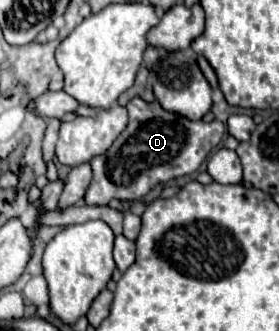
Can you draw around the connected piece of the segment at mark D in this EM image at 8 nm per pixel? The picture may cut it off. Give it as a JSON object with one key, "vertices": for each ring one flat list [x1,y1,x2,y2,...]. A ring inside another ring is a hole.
{"vertices":[[135,97,127,103,129,125,115,139,107,153,91,161,93,181,85,193,85,205,107,205,111,199,139,201,151,189,177,177,189,175,201,167,205,157,221,143,225,125,221,121,189,121,177,113,165,111,157,101,147,103]]}

